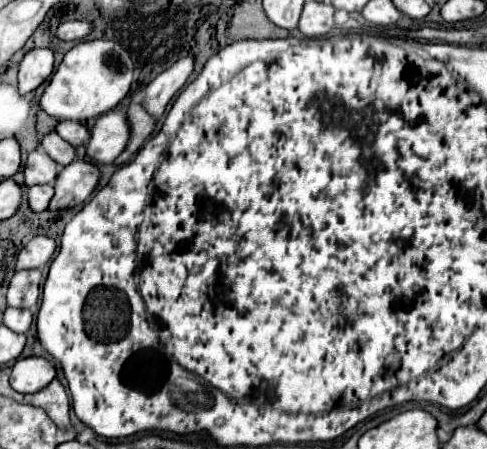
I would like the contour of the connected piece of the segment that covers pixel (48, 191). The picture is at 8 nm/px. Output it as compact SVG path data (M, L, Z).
M43 184L43 186L29 188L29 208L33 212L47 210L51 198L53 198L53 184Z

